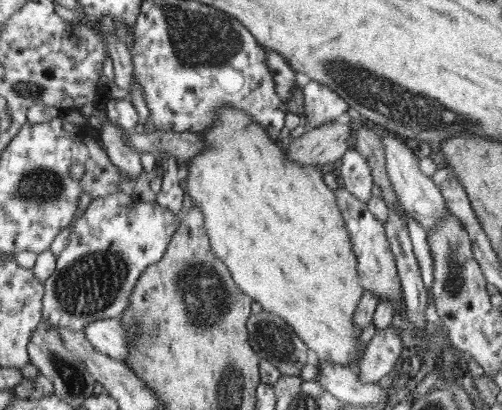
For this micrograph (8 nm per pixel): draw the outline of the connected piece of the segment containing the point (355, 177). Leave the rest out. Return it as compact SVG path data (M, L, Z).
M354 148L344 152L339 164L337 178L340 186L346 188L351 194L366 204L373 196L374 181L366 158Z

